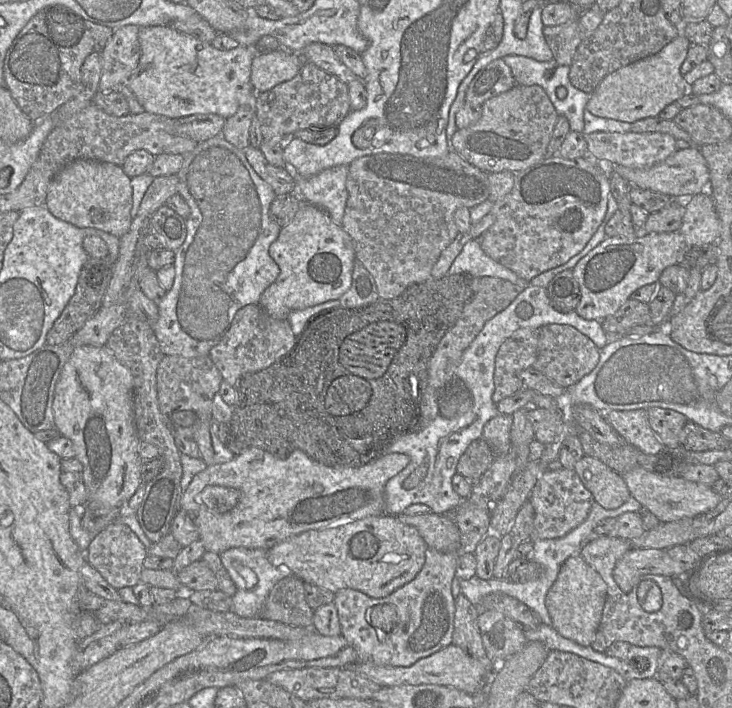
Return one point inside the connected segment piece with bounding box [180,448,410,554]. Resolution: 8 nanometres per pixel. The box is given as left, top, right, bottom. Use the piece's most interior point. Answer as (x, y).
(278, 498)

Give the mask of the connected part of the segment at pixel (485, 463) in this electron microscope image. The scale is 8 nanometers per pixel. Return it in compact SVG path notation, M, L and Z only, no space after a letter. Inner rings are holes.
M484 439L473 441L460 457L456 473L475 484L491 466L495 454Z

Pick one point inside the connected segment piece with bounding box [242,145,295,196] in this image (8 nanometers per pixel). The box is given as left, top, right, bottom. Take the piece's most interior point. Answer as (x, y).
(280, 179)

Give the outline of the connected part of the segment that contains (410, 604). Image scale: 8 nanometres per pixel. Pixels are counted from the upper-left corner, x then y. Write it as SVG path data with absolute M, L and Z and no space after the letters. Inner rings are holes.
M428 548L425 563L417 576L384 598L372 598L360 591L342 589L335 593L333 604L337 608L341 636L356 650L359 661L382 666L410 666L421 658L452 644L455 599L451 593L460 553L442 553ZM391 604L397 613L397 626L384 640L366 620L366 611L376 605Z

